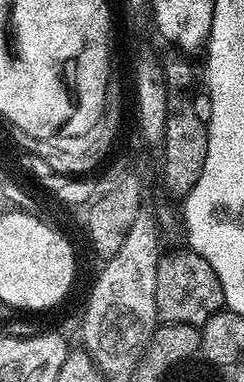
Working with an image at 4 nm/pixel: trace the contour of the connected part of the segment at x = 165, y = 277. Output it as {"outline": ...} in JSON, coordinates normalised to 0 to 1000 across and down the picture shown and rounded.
{"outline":[[[689,654],[660,670],[639,704],[635,793],[652,827],[689,846],[766,846],[803,859],[852,840],[885,817],[914,812],[918,757],[902,757],[902,725],[803,660]]]}

